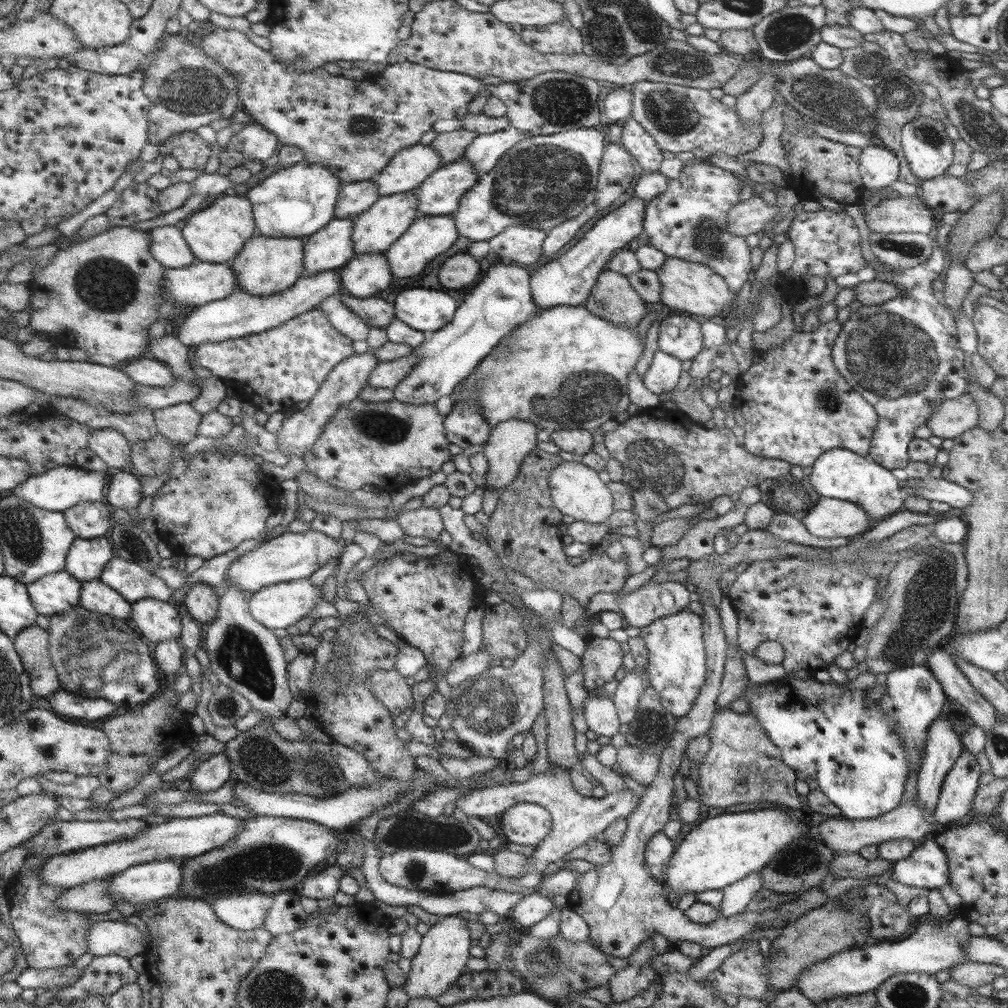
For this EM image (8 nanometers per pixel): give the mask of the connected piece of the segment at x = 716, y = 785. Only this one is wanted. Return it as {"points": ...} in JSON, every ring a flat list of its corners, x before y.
{"points":[[730,709,718,710,707,736,711,745,699,764,697,786,702,805,728,808,737,804,770,802,777,808,800,808,800,798,794,790,794,782,798,780,795,770,783,761,782,751,752,713,744,715]]}

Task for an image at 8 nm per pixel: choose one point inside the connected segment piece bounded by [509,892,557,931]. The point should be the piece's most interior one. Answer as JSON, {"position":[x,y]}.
{"position":[534,907]}

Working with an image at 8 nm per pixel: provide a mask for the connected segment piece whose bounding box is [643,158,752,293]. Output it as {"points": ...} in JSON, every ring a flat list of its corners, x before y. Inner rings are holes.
{"points":[[702,159,688,164,682,168,680,177,668,182,668,187,658,198,647,202,646,217,644,218,643,230,648,235,650,246,660,250,667,258,683,259,687,262,704,263,720,273,731,286,731,289,738,293,740,286,746,284,752,272,750,262,751,248,746,243,746,238,736,237,728,227,728,214,740,202,740,192,743,188,742,182,734,173,721,170,708,161]]}

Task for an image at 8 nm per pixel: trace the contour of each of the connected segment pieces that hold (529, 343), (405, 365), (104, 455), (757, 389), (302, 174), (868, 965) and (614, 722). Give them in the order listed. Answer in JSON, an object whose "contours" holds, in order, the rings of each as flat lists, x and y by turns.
{"contours":[[[558,306,544,310,540,314,535,314,530,321,524,322,523,325,518,326,507,337,504,337,499,345,494,347,494,350,476,366,474,372,466,378,466,380,459,382,455,386,455,392,450,394,452,396,452,406,458,402,463,402,467,396,477,396,479,400,479,408,483,414,484,420,491,426,496,428,500,422,508,420,525,420,535,424,540,429,545,429,549,432,558,430,574,430,582,428,587,431,593,431,600,427,604,422,608,422,610,418,614,419,616,414,620,414,622,410,628,408,631,397,628,394,627,378,631,370,636,366,636,362,642,356,645,341,640,341,636,331,628,329,628,327,620,327,614,323,608,322,606,319,600,318,598,315,591,314,585,307,582,306]],[[416,355,393,361,380,361,377,368,371,373,368,385,371,387,396,388,418,363,419,358]],[[115,428,95,429,91,447,106,463,114,468,124,468,133,461,133,444]],[[838,320,819,323,816,331,794,333,780,346,766,350,766,357,755,361,741,375,744,384,738,386,738,404,746,420,742,445,744,450,756,457,784,460,792,466,815,465,818,459,830,450,845,449,868,457,871,451,873,434,879,424,879,414,859,393,847,383,847,379,836,370,831,350,843,325]],[[300,162,279,170,260,185,247,190,256,223,255,236,307,239,335,220,342,185,332,170,322,164]],[[956,916,950,923,937,924,925,921,906,940,839,952,799,974,795,987,815,1005,841,996,866,994,875,990,884,980,894,974,919,972,934,975,940,970,952,970,956,965,968,961,963,944,970,938,968,919]],[[590,693,583,703,583,714,588,728,597,736,612,738,620,728,619,714,616,714,613,699,609,696,594,696]]]}

